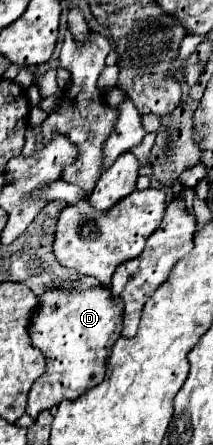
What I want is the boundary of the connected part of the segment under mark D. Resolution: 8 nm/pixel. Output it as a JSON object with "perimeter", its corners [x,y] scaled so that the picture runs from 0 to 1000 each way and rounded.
{"perimeter":[[[216,647],[188,665],[188,688],[141,715],[131,751],[150,760],[150,773],[197,787],[216,804],[216,836],[160,858],[141,885],[131,885],[131,912],[122,930],[169,939],[197,921],[235,921],[244,912],[272,912],[282,899],[357,899],[394,876],[441,872],[479,858],[498,840],[498,804],[526,787],[526,773],[573,746],[573,670],[526,670],[526,656],[507,647]]]}

